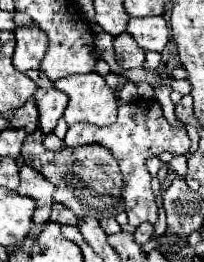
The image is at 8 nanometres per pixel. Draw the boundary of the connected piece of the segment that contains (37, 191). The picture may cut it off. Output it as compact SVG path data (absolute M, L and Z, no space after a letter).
M30 165L20 167L18 193L32 197L38 203L34 211L34 223L44 223L50 219L50 211L54 205L54 191L56 187L46 177L42 177L38 171L34 171Z

